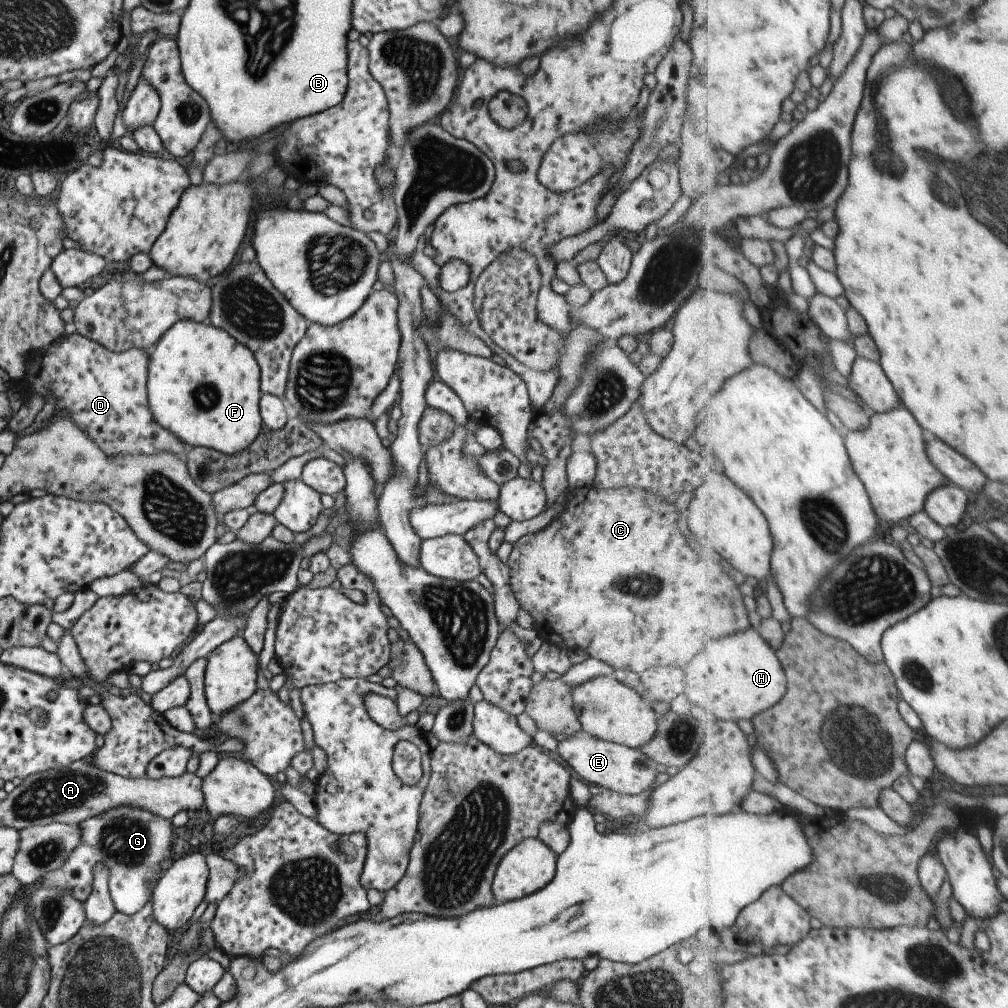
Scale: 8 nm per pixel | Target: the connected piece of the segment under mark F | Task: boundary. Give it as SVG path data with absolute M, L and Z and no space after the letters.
M184 319L176 322L149 350L147 394L154 420L189 448L208 447L224 454L248 448L263 428L259 400L261 376L254 353L222 328Z

